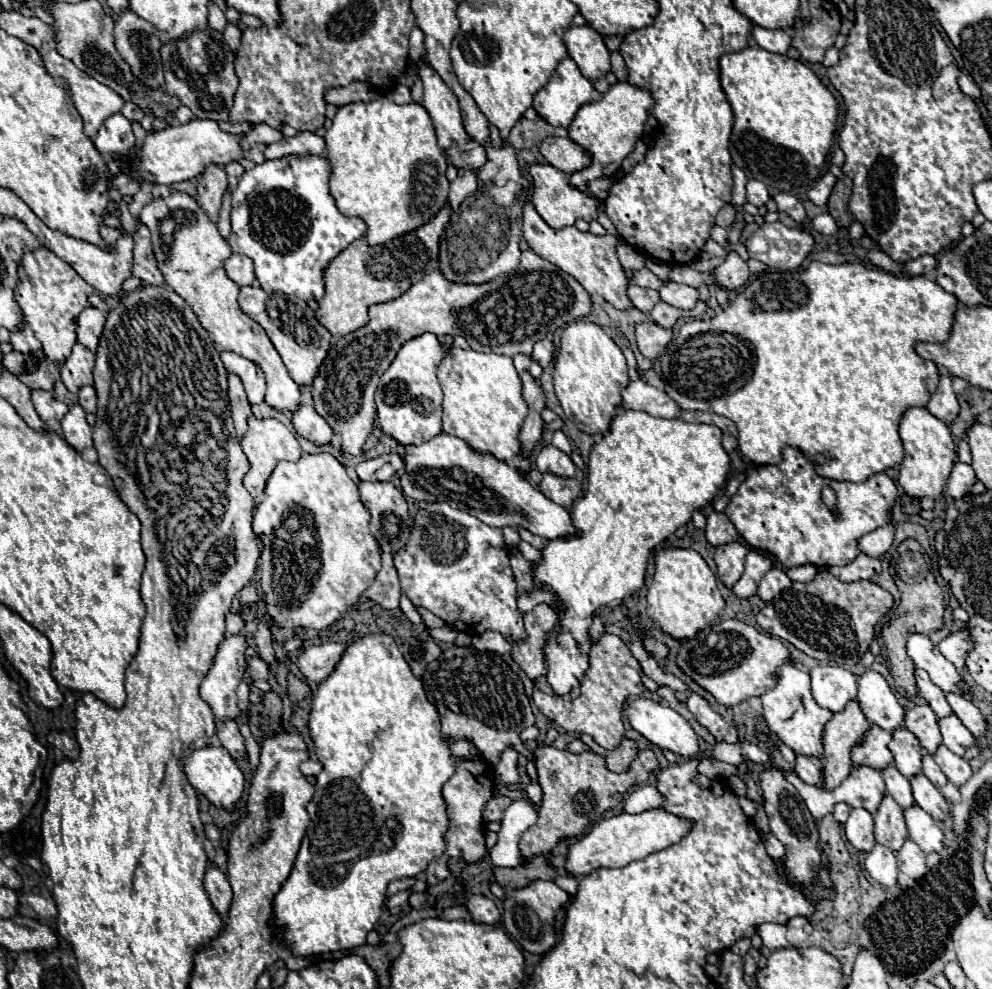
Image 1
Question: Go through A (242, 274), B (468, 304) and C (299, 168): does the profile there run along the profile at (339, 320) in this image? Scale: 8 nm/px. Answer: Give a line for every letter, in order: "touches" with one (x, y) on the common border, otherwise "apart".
A: apart
B: touches (385, 301)
C: touches (329, 262)

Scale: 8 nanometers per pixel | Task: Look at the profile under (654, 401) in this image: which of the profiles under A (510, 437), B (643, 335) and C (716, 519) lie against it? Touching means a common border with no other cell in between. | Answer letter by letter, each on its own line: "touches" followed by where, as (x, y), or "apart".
A: apart
B: apart
C: apart

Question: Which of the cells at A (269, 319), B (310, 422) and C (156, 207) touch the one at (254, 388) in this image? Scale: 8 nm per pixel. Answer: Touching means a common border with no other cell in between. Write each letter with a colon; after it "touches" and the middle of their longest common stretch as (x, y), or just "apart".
A: apart
B: apart
C: touches (255, 365)

